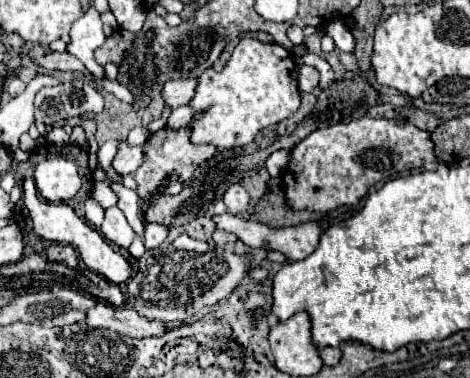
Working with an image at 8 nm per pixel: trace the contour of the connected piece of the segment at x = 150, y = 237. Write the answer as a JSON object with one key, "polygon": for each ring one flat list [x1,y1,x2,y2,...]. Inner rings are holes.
{"polygon":[[147,222,145,224,145,246,147,250,153,250,153,248,159,248,159,244,165,240,167,236,167,228,157,224,157,222]]}

